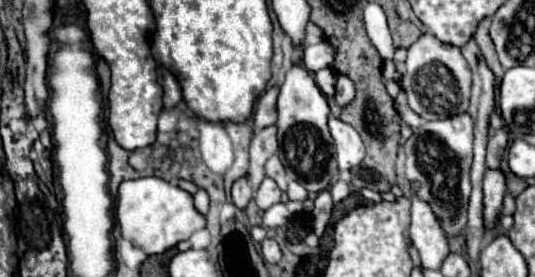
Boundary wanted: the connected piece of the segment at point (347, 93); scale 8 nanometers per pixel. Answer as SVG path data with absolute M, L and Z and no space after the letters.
M339 74L337 76L337 94L335 94L335 100L339 106L347 106L351 100L355 98L355 84L349 76L343 76Z

